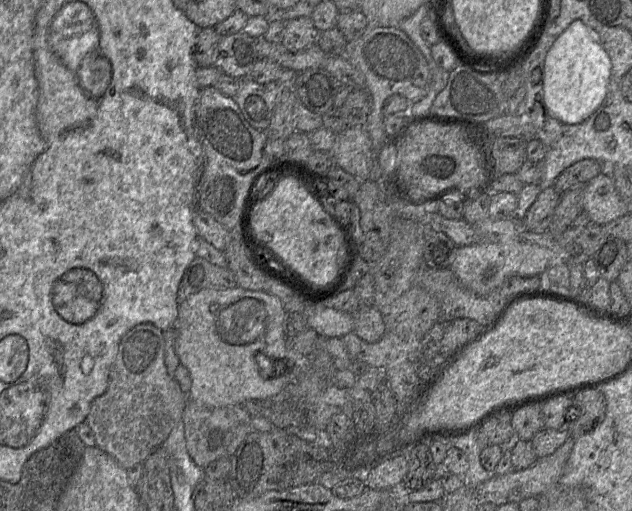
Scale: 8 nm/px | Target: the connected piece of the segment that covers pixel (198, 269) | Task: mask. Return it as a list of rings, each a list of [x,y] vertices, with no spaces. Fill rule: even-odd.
[[[201,257],[186,268],[177,292],[177,302],[182,303],[191,294],[204,288],[233,288],[238,286],[232,272],[227,267],[216,266]]]

